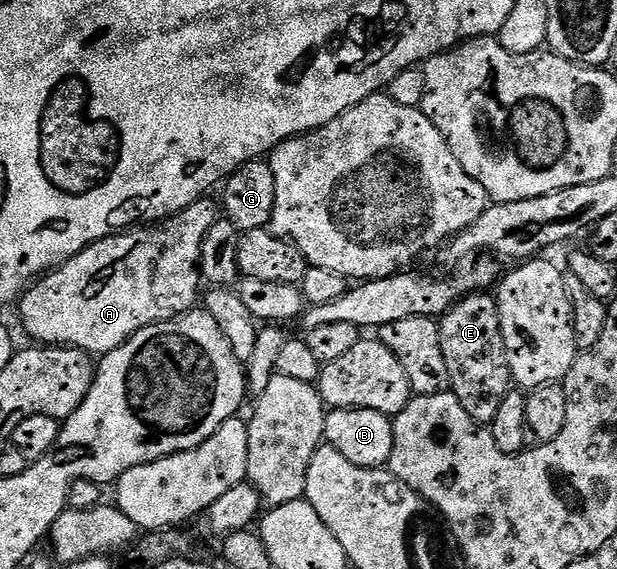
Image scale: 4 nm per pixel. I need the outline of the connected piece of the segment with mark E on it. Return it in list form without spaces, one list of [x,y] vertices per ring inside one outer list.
[[[488,293],[465,295],[444,315],[439,316],[440,340],[442,341],[442,357],[446,357],[446,369],[450,369],[452,394],[462,401],[462,409],[474,417],[474,421],[490,425],[502,401],[506,401],[508,392],[513,390],[514,380],[510,373],[510,361],[506,353],[506,341],[502,337],[502,325],[498,317],[498,305],[495,298]]]

